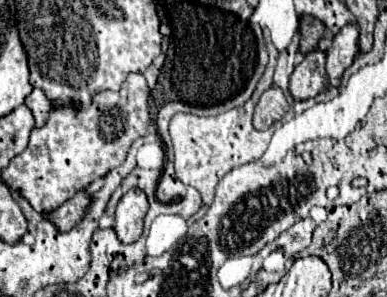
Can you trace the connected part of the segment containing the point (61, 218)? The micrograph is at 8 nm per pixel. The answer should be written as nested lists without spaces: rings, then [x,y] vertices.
[[[84,191],[76,193],[72,199],[68,199],[62,207],[58,207],[56,211],[50,213],[52,223],[60,229],[60,231],[68,231],[72,229],[82,217],[84,217],[84,209],[88,205],[88,195]]]

